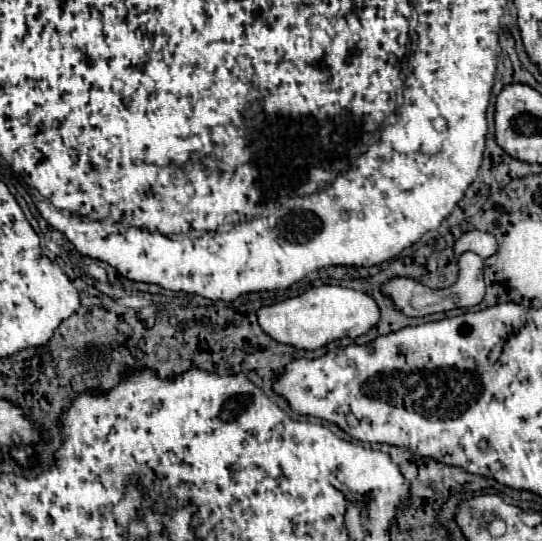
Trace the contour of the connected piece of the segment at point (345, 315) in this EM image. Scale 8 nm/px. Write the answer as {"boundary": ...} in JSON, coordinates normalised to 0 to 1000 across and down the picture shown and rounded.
{"boundary":[[[589,529],[559,540],[555,547],[530,551],[504,566],[482,566],[474,573],[478,603],[489,617],[518,636],[533,636],[559,647],[585,647],[625,625],[659,625],[673,617],[699,591],[699,569],[688,551],[670,540],[633,529]]]}

